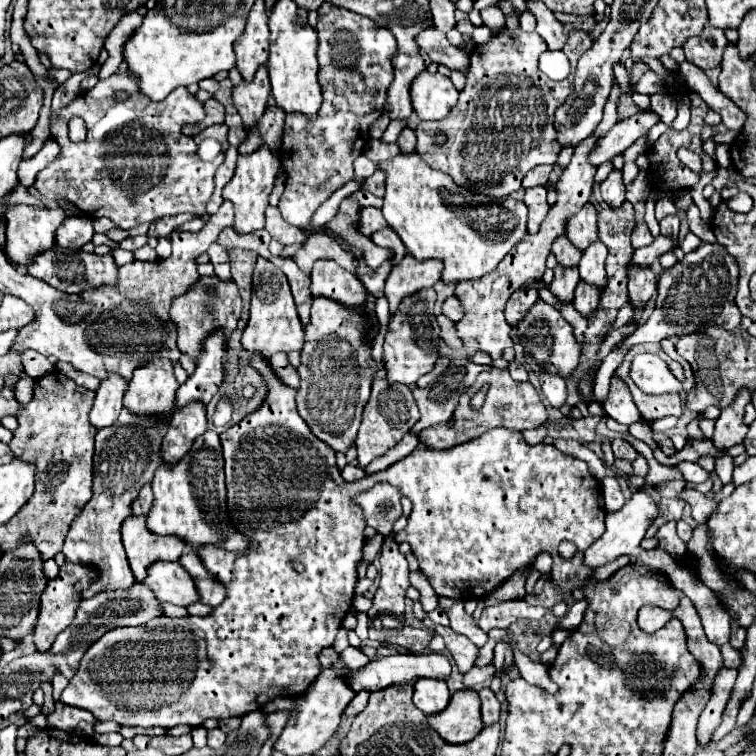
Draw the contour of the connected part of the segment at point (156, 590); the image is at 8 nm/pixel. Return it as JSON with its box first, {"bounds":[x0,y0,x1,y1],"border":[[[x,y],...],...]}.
{"bounds":[143,562,199,606],"border":[[[179,562],[151,564],[143,584],[147,588],[153,588],[153,594],[161,602],[187,606],[199,600],[193,578],[183,570]]]}

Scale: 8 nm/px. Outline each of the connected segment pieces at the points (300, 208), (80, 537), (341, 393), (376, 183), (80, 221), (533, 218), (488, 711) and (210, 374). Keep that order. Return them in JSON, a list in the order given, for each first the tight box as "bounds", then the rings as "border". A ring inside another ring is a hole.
[{"bounds":[279,3,397,226],"border":[[[324,3],[317,11],[319,18],[317,34],[319,34],[319,84],[323,90],[323,104],[317,116],[309,120],[309,116],[301,114],[287,114],[285,116],[285,132],[283,132],[283,146],[281,146],[281,166],[287,174],[285,178],[285,192],[279,202],[279,210],[283,218],[299,226],[309,226],[313,212],[345,182],[353,178],[353,160],[363,152],[365,144],[369,142],[367,130],[369,126],[383,114],[383,104],[387,96],[387,88],[393,80],[393,66],[391,60],[397,54],[397,40],[395,36],[375,26],[373,20],[349,12],[345,8],[337,8],[329,3]]]},{"bounds":[62,410,169,598],"border":[[[121,410],[121,416],[117,424],[109,428],[101,428],[95,436],[95,472],[93,472],[93,496],[85,504],[85,508],[79,512],[77,520],[69,526],[62,553],[65,554],[67,562],[82,563],[97,568],[98,577],[90,586],[89,590],[83,592],[83,598],[91,598],[95,594],[115,588],[129,588],[136,581],[129,566],[129,560],[125,556],[125,548],[121,542],[121,522],[131,516],[131,502],[137,498],[139,490],[153,480],[155,470],[161,464],[161,440],[165,436],[165,430],[169,424],[153,424],[153,420],[145,420],[143,416],[133,416],[133,412]]]},{"bounds":[297,294,381,452],"border":[[[369,294],[363,310],[345,308],[337,300],[325,300],[325,296],[315,296],[311,306],[311,322],[305,328],[305,348],[301,350],[301,386],[297,388],[297,410],[299,416],[307,422],[311,432],[327,442],[333,450],[347,452],[353,444],[363,408],[371,394],[371,382],[381,364],[375,364],[371,356],[369,340],[365,334],[379,330],[379,320],[375,316],[377,298]]]},{"bounds":[361,170,385,196],"border":[[[375,170],[373,176],[369,176],[369,178],[363,180],[361,190],[367,190],[367,192],[371,192],[371,194],[375,194],[375,196],[383,196],[383,192],[385,192],[383,182],[385,182],[385,174],[383,174],[381,170]]]},{"bounds":[55,216,93,250],"border":[[[87,216],[65,218],[55,232],[55,246],[79,250],[93,238],[93,224]]]},{"bounds":[523,186,549,234],"border":[[[543,186],[537,188],[527,188],[523,202],[529,208],[529,220],[527,220],[527,230],[529,234],[535,234],[539,230],[539,224],[547,216],[549,204],[547,204],[547,190]]]},{"bounds":[479,688,499,726],"border":[[[483,688],[479,692],[479,696],[481,696],[481,718],[483,718],[483,724],[485,726],[495,724],[499,720],[499,700],[495,698],[491,688]]]},{"bounds":[177,328,227,408],"border":[[[221,328],[205,338],[201,356],[197,358],[195,372],[183,382],[177,390],[179,408],[193,402],[209,402],[217,392],[223,380],[223,356],[227,354],[227,336]]]}]

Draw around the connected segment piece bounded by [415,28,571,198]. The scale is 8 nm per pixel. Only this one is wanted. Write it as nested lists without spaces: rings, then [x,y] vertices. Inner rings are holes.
[[[521,28],[495,34],[487,44],[477,46],[471,52],[471,64],[467,68],[467,82],[459,94],[457,106],[445,120],[437,122],[421,122],[415,130],[417,136],[417,152],[421,158],[445,174],[453,178],[455,184],[463,188],[473,188],[475,192],[487,194],[489,198],[507,198],[511,192],[521,188],[523,176],[539,164],[555,164],[561,154],[561,144],[557,144],[557,130],[553,128],[555,110],[567,100],[571,92],[569,82],[553,82],[539,68],[537,58],[547,50],[545,40],[533,32],[521,32]],[[435,132],[445,132],[445,144],[435,144]]]

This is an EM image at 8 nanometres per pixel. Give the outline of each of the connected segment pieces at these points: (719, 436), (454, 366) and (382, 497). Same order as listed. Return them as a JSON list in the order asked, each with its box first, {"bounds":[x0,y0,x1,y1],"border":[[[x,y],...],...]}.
[{"bounds":[711,388,751,450],"border":[[[741,388],[741,392],[737,392],[737,396],[733,398],[733,404],[721,410],[721,416],[715,422],[715,434],[711,438],[715,448],[721,450],[721,448],[731,448],[735,444],[743,444],[749,432],[749,426],[743,420],[745,406],[749,402],[751,402],[749,388]]]},{"bounds":[411,358,489,434],"border":[[[469,358],[453,360],[449,368],[439,374],[435,384],[429,384],[427,388],[415,388],[413,396],[417,400],[421,418],[411,428],[413,434],[419,434],[423,428],[447,422],[457,406],[459,396],[475,382],[477,374],[487,370],[489,366],[473,364]]]},{"bounds":[355,484,401,536],"border":[[[375,484],[373,488],[357,494],[355,504],[361,506],[367,526],[375,528],[379,534],[387,536],[401,516],[401,492],[391,484]]]}]

